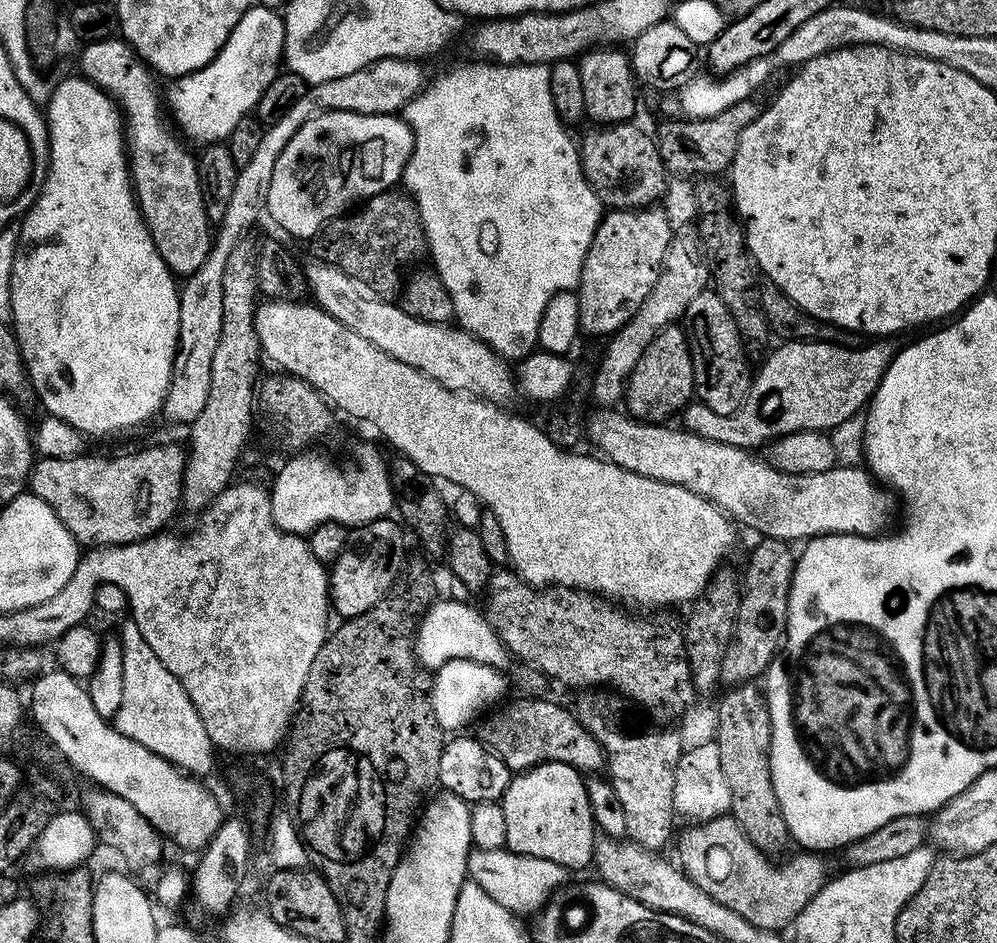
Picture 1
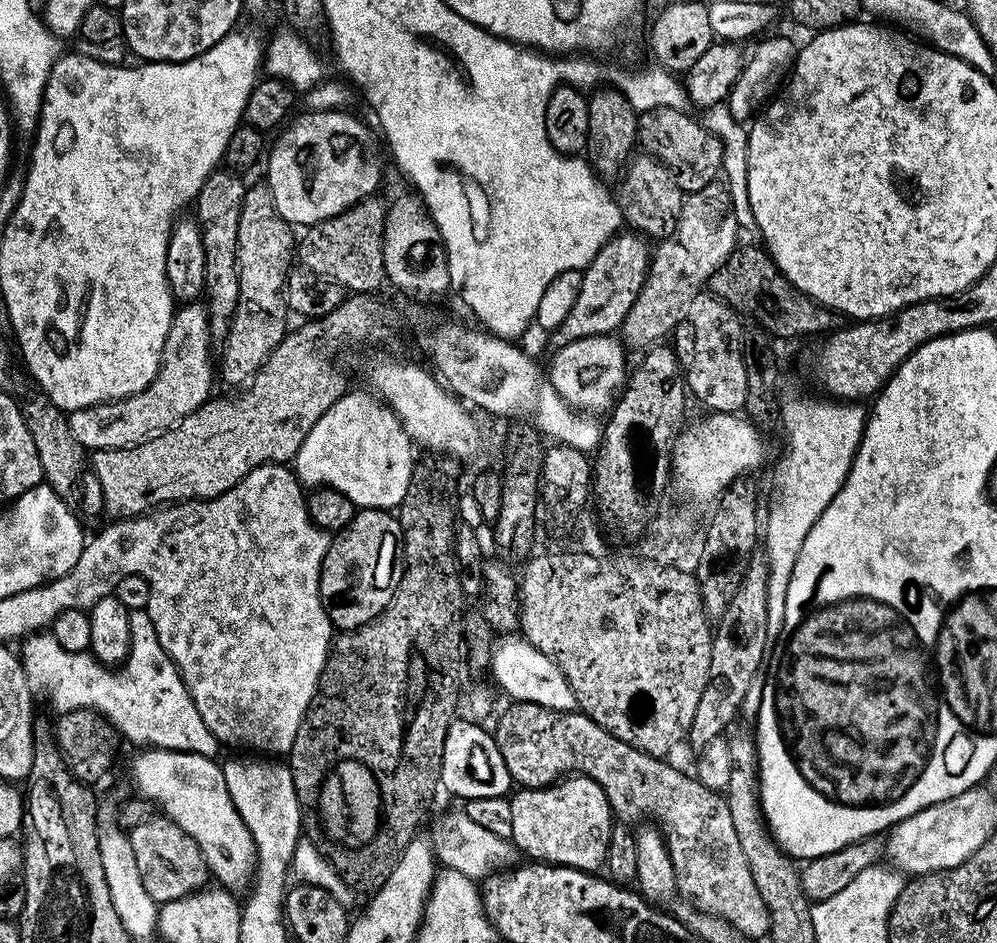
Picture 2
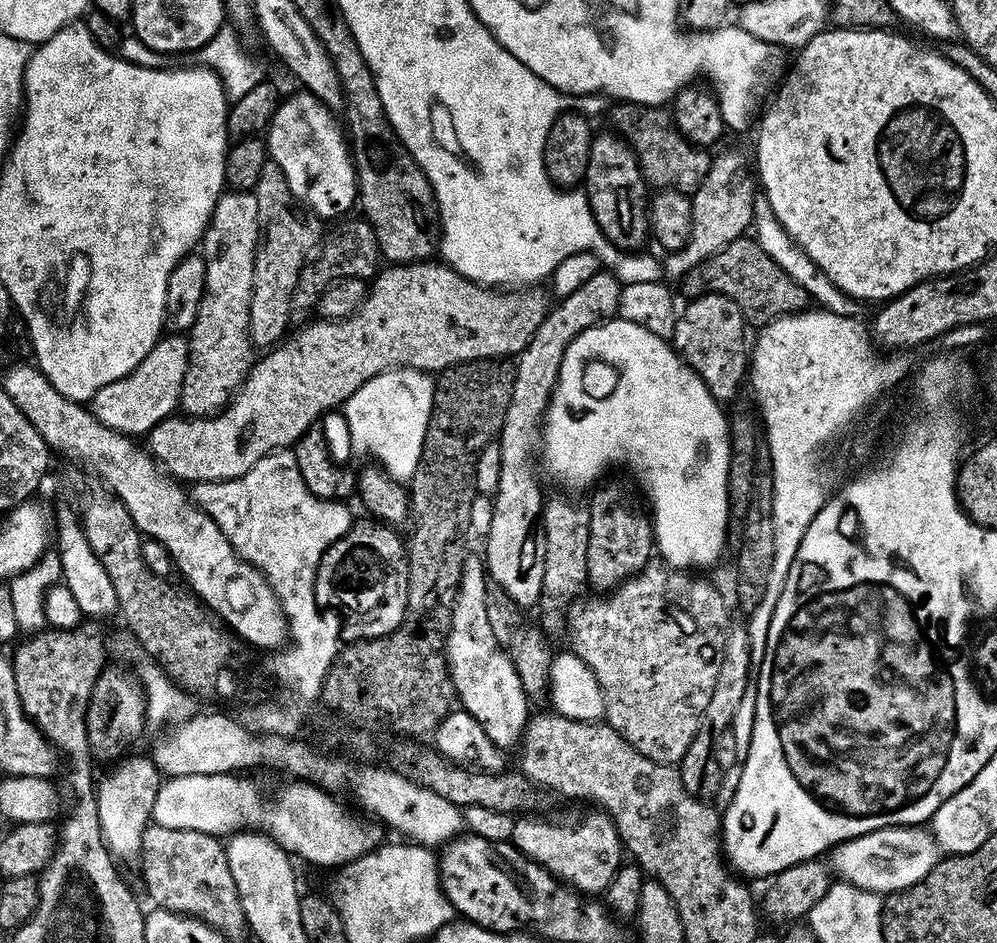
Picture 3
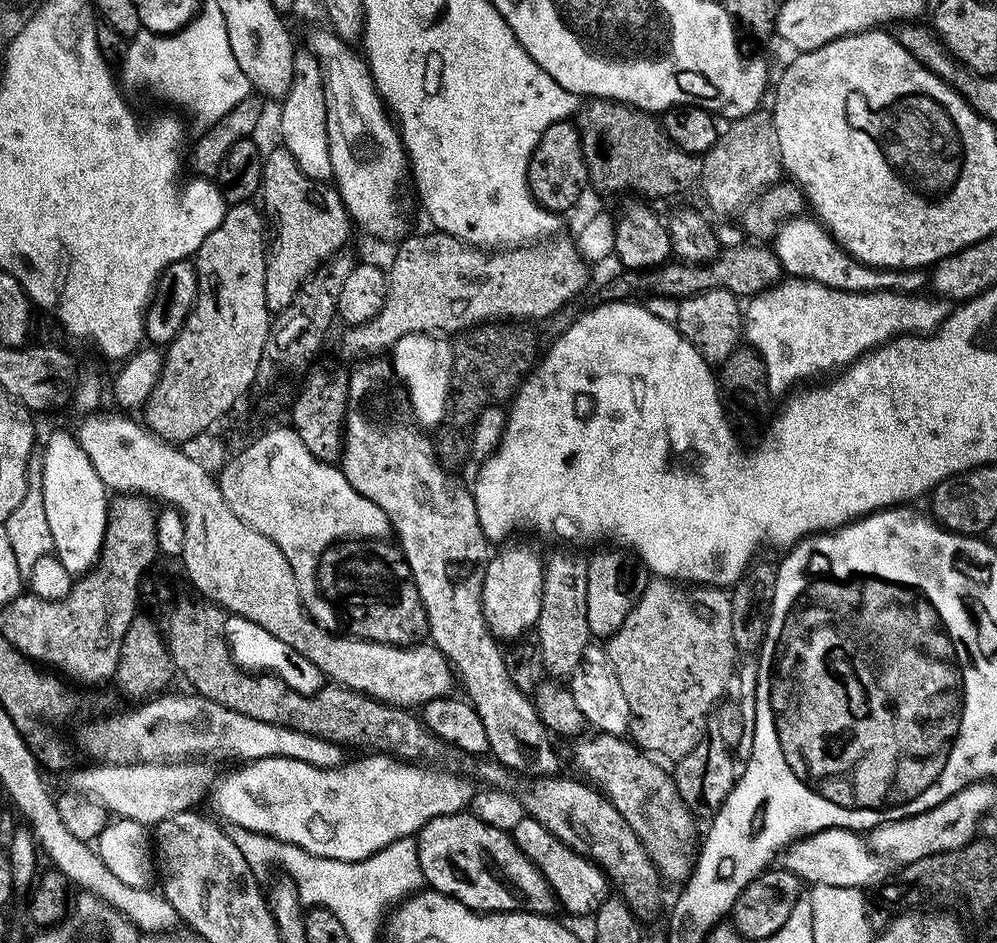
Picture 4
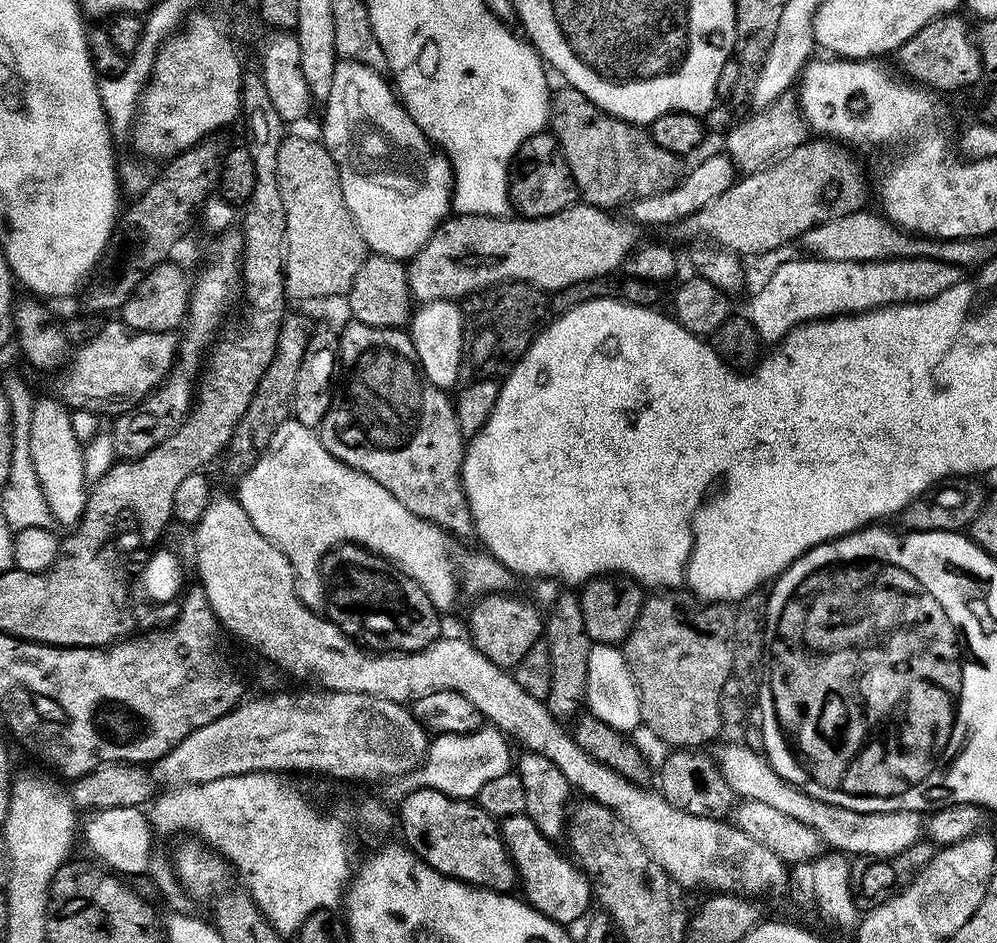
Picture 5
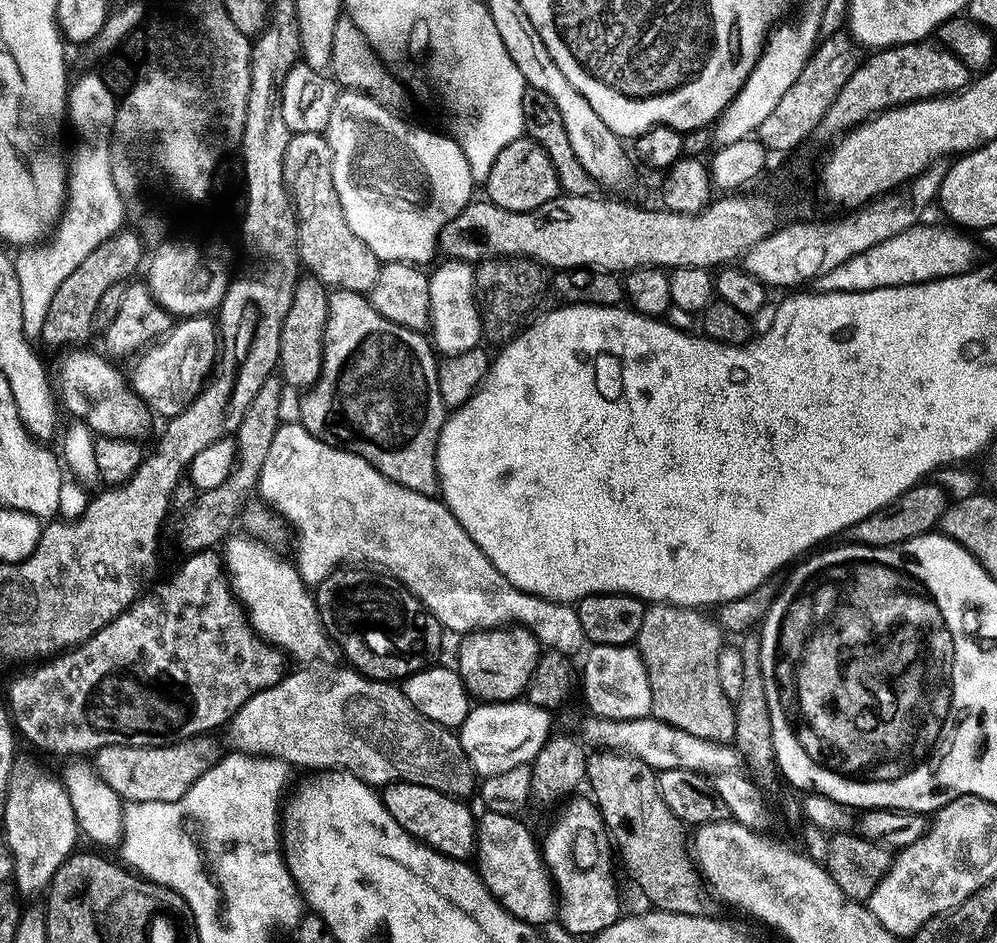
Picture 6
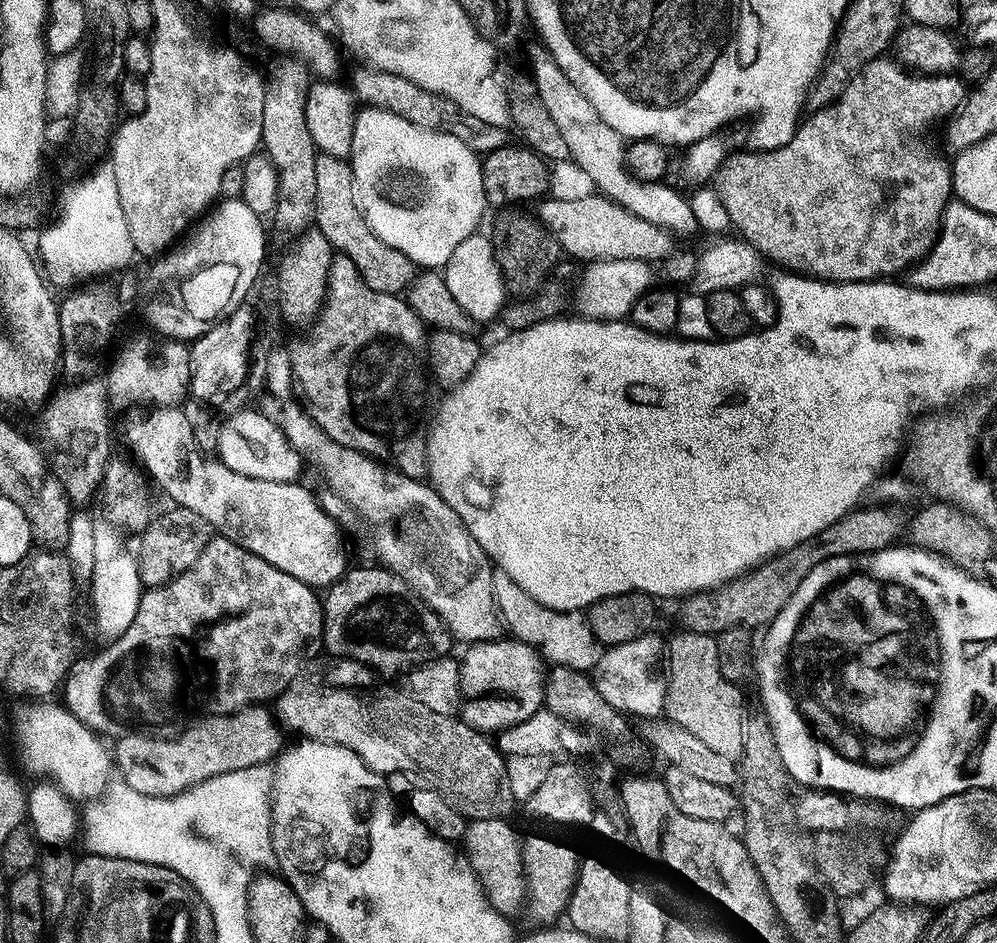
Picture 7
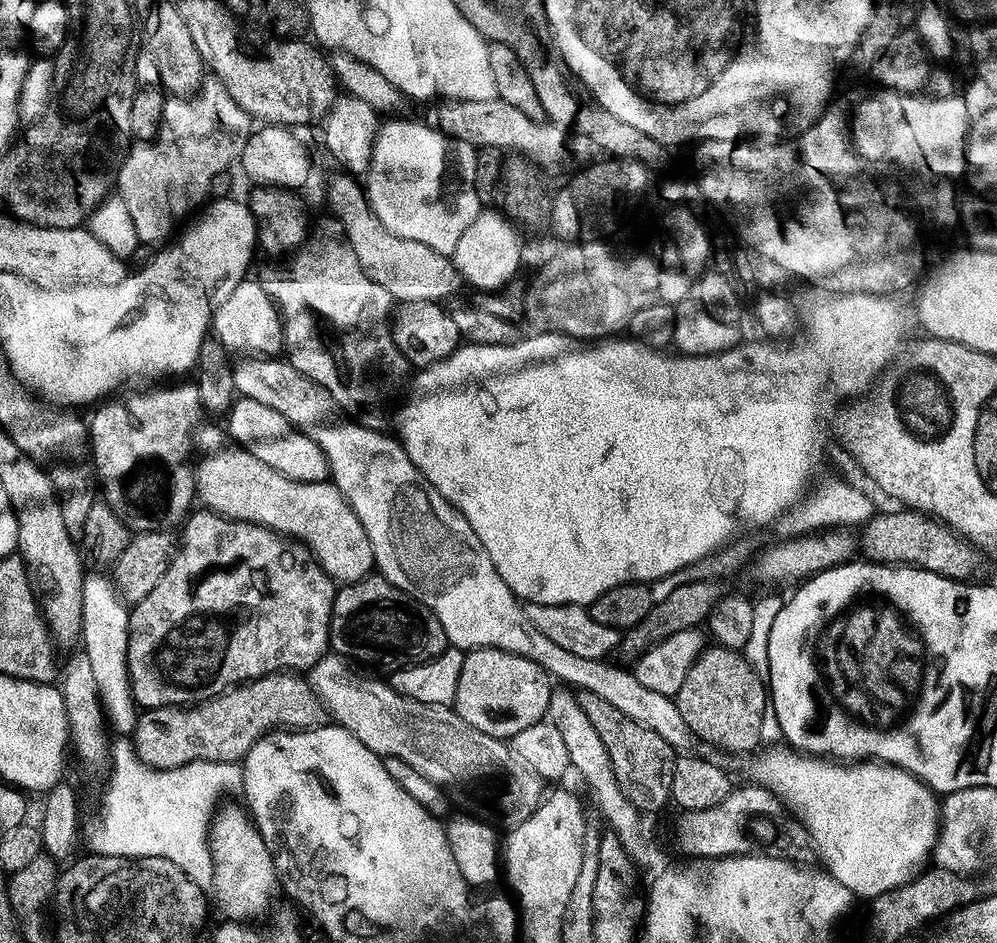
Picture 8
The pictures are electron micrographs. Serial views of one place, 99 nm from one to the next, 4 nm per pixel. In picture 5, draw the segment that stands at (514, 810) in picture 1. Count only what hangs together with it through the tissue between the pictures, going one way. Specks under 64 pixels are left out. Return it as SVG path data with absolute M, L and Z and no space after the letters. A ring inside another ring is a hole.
M528 816L503 817L498 827L522 888L524 884L522 896L526 903L546 918L565 926L572 926L575 920L583 921L589 915L588 903L591 905L594 897L592 886L579 867L567 855L564 857L556 849L557 845L544 836Z

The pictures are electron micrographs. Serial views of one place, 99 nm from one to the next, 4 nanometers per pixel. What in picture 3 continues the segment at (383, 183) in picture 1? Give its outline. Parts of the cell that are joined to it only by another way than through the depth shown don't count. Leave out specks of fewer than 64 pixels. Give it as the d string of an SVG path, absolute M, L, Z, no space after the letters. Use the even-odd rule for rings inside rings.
M299 91L289 100L288 97L281 99L274 118L268 123L268 154L271 163L282 170L288 183L288 193L297 205L319 216L321 221L332 222L351 213L348 211L357 203L354 157L341 121L332 117L335 116L333 109L326 107L313 92Z

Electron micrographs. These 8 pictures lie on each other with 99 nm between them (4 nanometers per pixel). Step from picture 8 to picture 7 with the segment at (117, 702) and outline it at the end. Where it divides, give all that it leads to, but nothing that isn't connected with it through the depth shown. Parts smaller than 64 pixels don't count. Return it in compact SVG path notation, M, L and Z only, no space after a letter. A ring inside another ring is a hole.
M101 512L91 515L93 547L95 549L94 572L88 585L94 626L106 642L116 640L129 629L144 593L137 570L135 553L126 548L125 533L114 526Z

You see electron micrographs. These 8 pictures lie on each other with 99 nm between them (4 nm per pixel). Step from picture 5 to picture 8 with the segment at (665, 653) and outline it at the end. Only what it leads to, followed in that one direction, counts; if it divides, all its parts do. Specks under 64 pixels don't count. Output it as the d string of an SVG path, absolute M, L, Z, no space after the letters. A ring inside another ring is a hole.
M719 646L704 648L690 666L685 681L682 682L681 689L675 694L674 699L693 737L700 739L701 736L706 743L717 744L728 752L748 752L759 742L760 731L764 728L764 712L766 716L770 708L770 693L765 681L751 668L747 658L739 651Z

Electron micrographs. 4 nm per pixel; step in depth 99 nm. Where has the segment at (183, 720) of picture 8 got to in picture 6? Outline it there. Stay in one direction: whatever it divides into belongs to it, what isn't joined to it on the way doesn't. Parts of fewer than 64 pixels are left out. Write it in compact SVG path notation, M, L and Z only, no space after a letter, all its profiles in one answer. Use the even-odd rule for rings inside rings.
M208 734L194 736L191 740L161 743L161 748L139 748L136 742L109 742L94 754L94 767L102 782L113 788L121 801L174 802L221 759L222 751L212 738Z

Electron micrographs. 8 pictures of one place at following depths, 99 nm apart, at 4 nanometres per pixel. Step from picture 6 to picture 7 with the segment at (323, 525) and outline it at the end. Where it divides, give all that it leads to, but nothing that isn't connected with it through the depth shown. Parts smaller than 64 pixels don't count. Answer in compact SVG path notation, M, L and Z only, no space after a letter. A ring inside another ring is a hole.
M499 570L492 573L492 589L503 627L507 631L509 628L512 631L509 633L515 639L532 645L549 665L565 664L583 672L595 668L602 653L602 645L598 638L594 638L591 626L579 611L555 612L552 608L539 604L533 596L526 594L526 590L522 590L522 586L518 586L518 582Z

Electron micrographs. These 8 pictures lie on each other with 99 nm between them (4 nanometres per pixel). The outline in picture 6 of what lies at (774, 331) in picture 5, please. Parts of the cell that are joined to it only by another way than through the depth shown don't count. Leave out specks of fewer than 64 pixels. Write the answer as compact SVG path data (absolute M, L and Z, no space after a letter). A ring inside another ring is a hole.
M917 223L897 236L870 246L866 251L835 266L830 273L822 274L818 281L819 291L869 292L875 288L901 288L904 284L921 284L927 280L941 280L971 272L977 263L976 248L968 237L971 235L952 226L935 228L932 224L924 223Z

